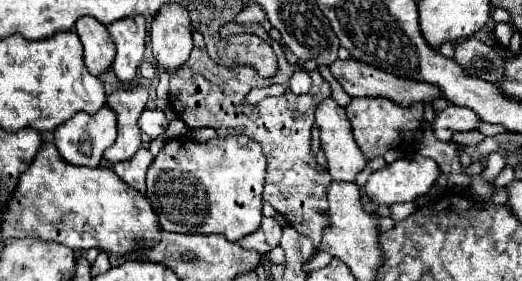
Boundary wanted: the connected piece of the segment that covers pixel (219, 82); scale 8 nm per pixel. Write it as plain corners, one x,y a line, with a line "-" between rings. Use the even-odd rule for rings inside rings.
195,31
193,51
189,55
189,61
181,65
181,71
170,74
169,103
191,129
199,129
199,127
227,129
227,135
237,133
257,141
267,157
267,179
265,179
263,199
271,203
289,221
291,227
307,235
315,249
319,249
323,229
329,227
327,187
333,179
323,167
317,165
315,155
311,153
311,125
315,121
313,113
317,109
317,103
321,103
321,99
327,99
331,95
331,87
321,77
319,71
311,71
313,89
307,95
295,95
287,89
285,97
269,97
259,101
257,105
249,105
245,97
251,89
269,87
273,85
273,81
287,85
289,77
297,71
297,65
287,63
279,45
275,45
275,53
279,63
277,75
265,81
249,65
243,67
217,65
207,55
203,37

